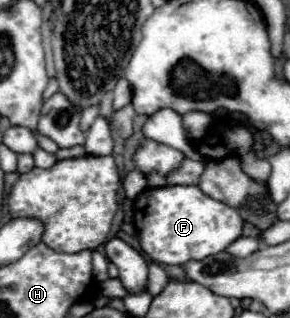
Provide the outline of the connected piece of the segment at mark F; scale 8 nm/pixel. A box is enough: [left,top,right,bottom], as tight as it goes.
[135,186,243,266]

